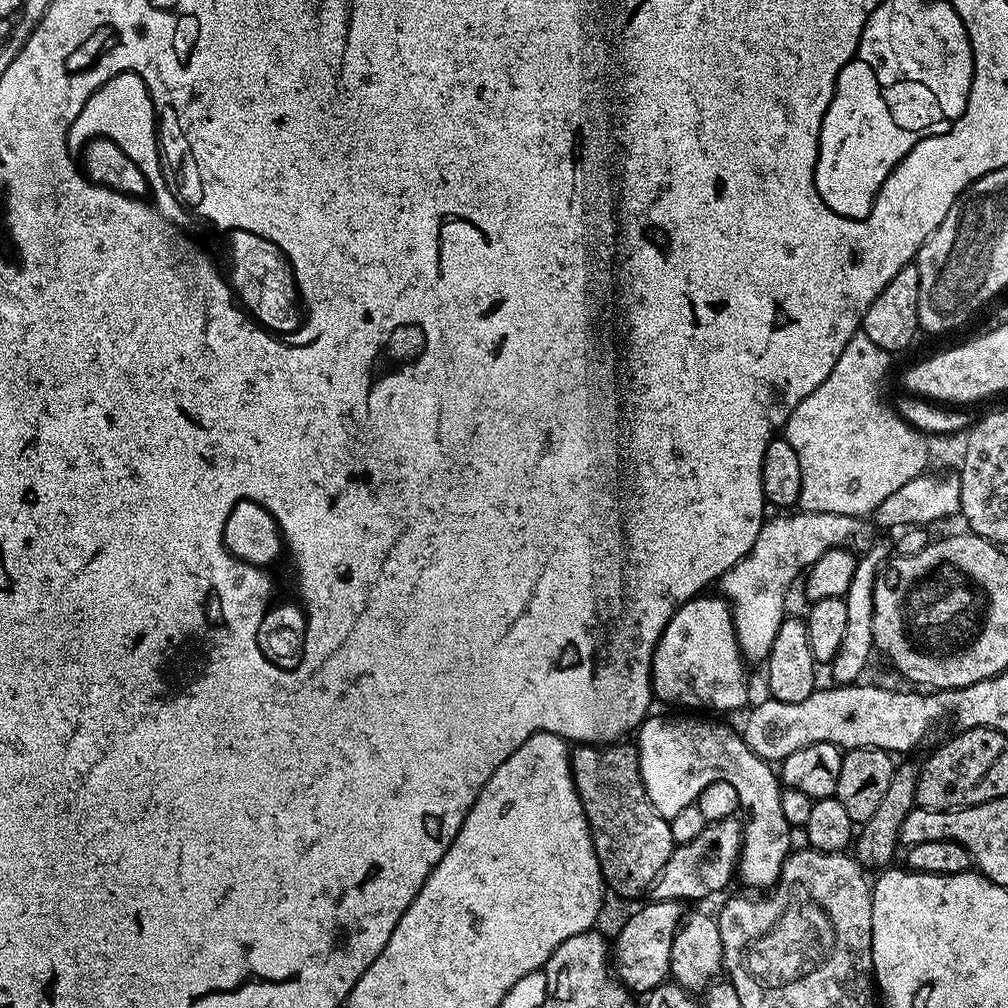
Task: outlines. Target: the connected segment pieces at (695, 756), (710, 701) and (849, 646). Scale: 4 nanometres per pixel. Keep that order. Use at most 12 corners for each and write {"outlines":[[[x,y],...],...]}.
{"outlines":[[[692,714],[634,736],[642,786],[670,821],[684,788],[730,782],[744,819],[738,880],[775,888],[794,848],[777,769]],[[728,601],[680,605],[652,655],[676,710],[749,703]],[[873,543],[856,561],[837,685],[855,684],[874,656],[874,586],[890,548]]]}

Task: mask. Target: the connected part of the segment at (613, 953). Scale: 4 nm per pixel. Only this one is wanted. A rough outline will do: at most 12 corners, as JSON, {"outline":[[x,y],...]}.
{"outline":[[652,900],[610,948],[616,979],[647,994],[669,979],[679,900]]}

